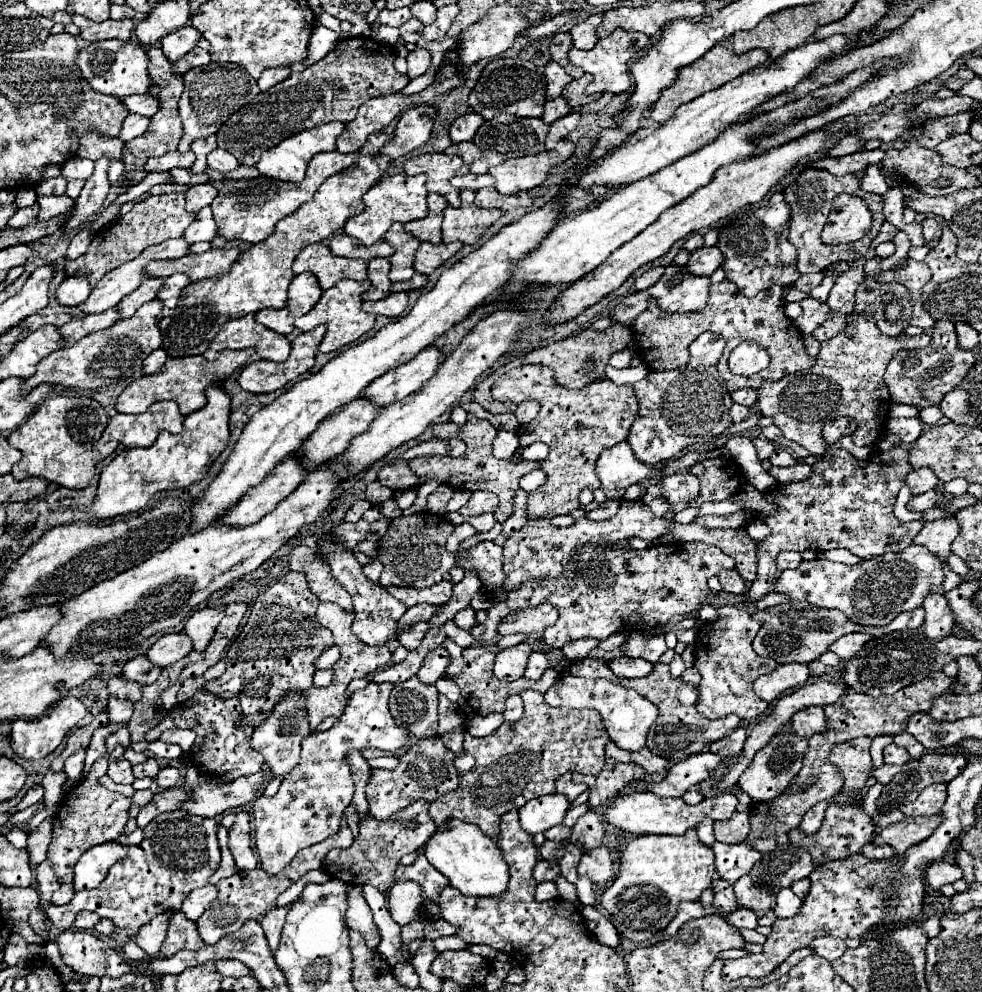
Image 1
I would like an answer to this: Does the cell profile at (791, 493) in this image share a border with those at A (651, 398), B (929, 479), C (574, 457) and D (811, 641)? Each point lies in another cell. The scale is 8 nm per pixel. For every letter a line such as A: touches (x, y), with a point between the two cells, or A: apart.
A: apart
B: touches (906, 475)
C: apart
D: touches (762, 596)

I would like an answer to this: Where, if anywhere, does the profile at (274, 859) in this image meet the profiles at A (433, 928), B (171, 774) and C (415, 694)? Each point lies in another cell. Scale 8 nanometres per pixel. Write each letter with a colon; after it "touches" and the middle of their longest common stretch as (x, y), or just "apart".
A: apart
B: apart
C: touches (392, 716)

